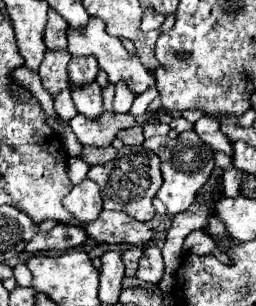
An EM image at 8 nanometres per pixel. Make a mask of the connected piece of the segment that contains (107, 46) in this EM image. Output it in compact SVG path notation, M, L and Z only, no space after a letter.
M90 18L88 24L82 28L82 30L74 30L74 28L68 28L68 52L72 56L96 56L98 60L98 66L100 70L104 70L108 74L108 80L112 84L118 84L120 80L128 84L128 88L136 94L142 94L146 92L152 84L154 84L154 76L142 66L142 62L138 60L138 56L130 56L124 46L120 44L118 38L110 36L106 32L106 24L100 20L100 18Z

